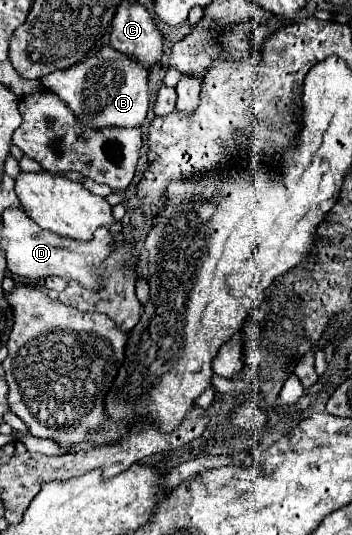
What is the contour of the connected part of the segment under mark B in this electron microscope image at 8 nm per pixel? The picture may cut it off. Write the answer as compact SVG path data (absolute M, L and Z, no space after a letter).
M100 46L84 62L48 74L40 78L44 88L56 92L70 110L92 128L106 126L142 126L148 112L148 74L150 68L134 62L130 56L114 50L112 46Z

